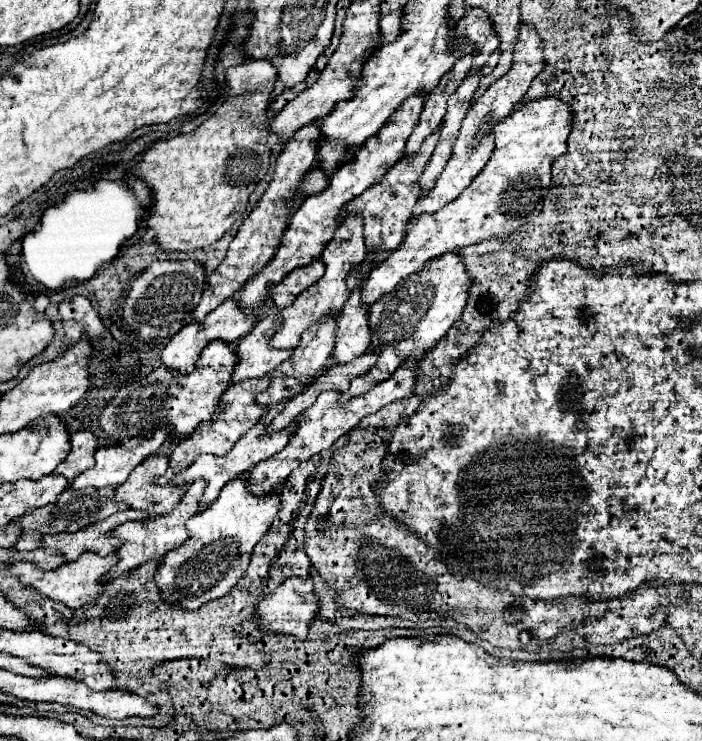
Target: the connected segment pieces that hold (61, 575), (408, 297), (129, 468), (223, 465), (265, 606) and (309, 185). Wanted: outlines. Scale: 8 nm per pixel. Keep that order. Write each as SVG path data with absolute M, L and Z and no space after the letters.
M86 551L84 555L80 555L78 561L74 563L68 563L68 565L62 565L58 569L52 569L52 571L40 571L36 569L32 563L10 563L6 567L6 571L16 577L24 587L28 589L34 589L38 595L44 595L44 597L50 597L54 601L60 601L72 609L78 609L90 601L94 601L100 591L102 591L102 577L116 565L116 555L106 555L106 557L98 557L90 551Z
M456 253L440 255L440 259L432 259L432 263L424 265L424 271L402 279L388 295L382 295L368 311L368 327L372 329L372 349L376 351L376 367L368 371L368 375L360 375L350 383L350 389L342 393L344 399L362 395L370 391L376 383L386 381L404 359L416 355L418 359L426 355L440 339L444 339L446 331L460 319L462 309L466 305L468 287L472 279L466 275Z
M158 429L150 439L136 437L128 439L126 443L118 443L112 447L102 447L96 451L94 467L80 473L74 481L74 489L86 489L86 487L118 487L120 483L126 483L128 475L134 471L138 463L142 463L146 457L156 453L164 441L168 441L168 429Z
M280 403L280 405L272 407L272 409L268 409L266 415L264 415L264 417L262 417L248 433L244 433L242 439L236 441L236 445L234 445L224 457L216 457L216 455L200 455L190 467L186 467L186 469L182 469L180 473L174 475L172 485L182 487L182 485L188 485L188 483L192 483L192 481L204 479L204 481L206 481L206 489L204 489L204 495L202 495L202 499L200 499L200 507L204 509L204 507L208 507L210 503L214 503L216 497L218 497L218 493L220 493L220 489L222 489L228 481L240 477L244 471L248 471L248 469L254 467L256 463L260 463L260 461L272 457L274 453L278 453L278 451L282 451L282 449L286 447L288 439L290 439L292 433L296 431L296 423L290 423L286 429L276 431L276 433L274 433L274 431L272 431L272 433L266 433L266 431L264 431L266 425L272 421L272 417L276 417L282 409L284 409L284 403Z
M290 577L282 585L278 585L276 591L268 593L256 605L254 617L258 619L260 631L262 633L288 633L288 635L296 635L298 639L306 639L308 637L308 623L316 617L316 609L318 609L318 601L312 591L314 591L312 579Z
M312 167L308 171L308 175L302 179L300 191L304 191L306 195L314 195L314 193L322 191L326 185L328 185L328 177L318 167Z

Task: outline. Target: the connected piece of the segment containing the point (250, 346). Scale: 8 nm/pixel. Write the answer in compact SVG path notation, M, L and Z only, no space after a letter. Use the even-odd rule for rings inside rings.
M272 313L264 319L260 319L254 329L238 341L236 345L236 367L232 371L230 383L242 383L250 377L264 377L276 369L284 359L290 357L290 351L284 349L272 349L268 345L274 329L278 323L278 313Z

